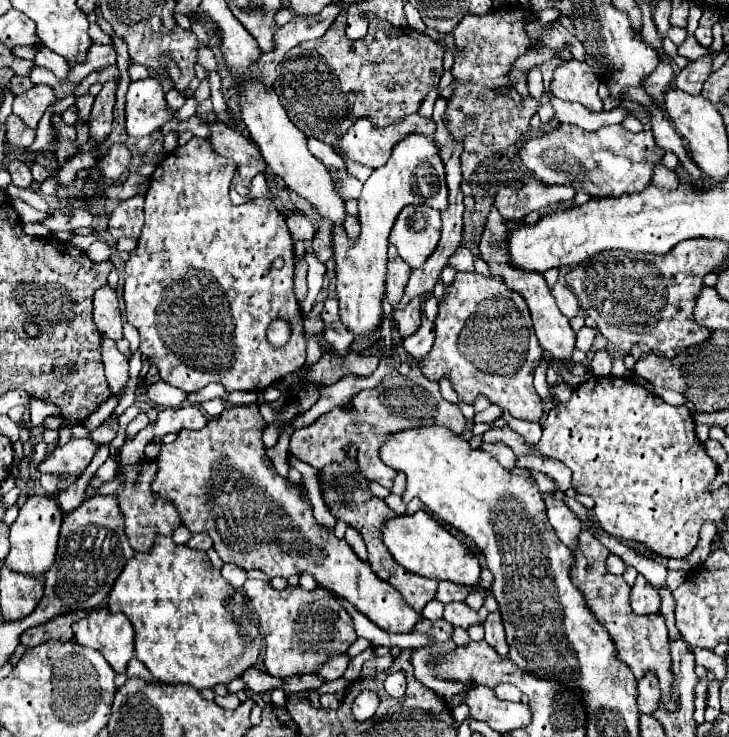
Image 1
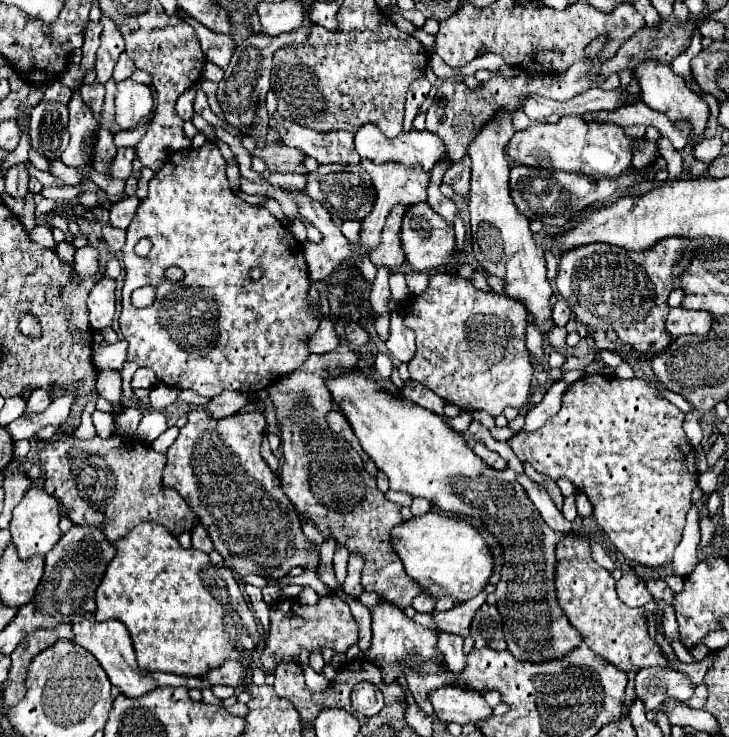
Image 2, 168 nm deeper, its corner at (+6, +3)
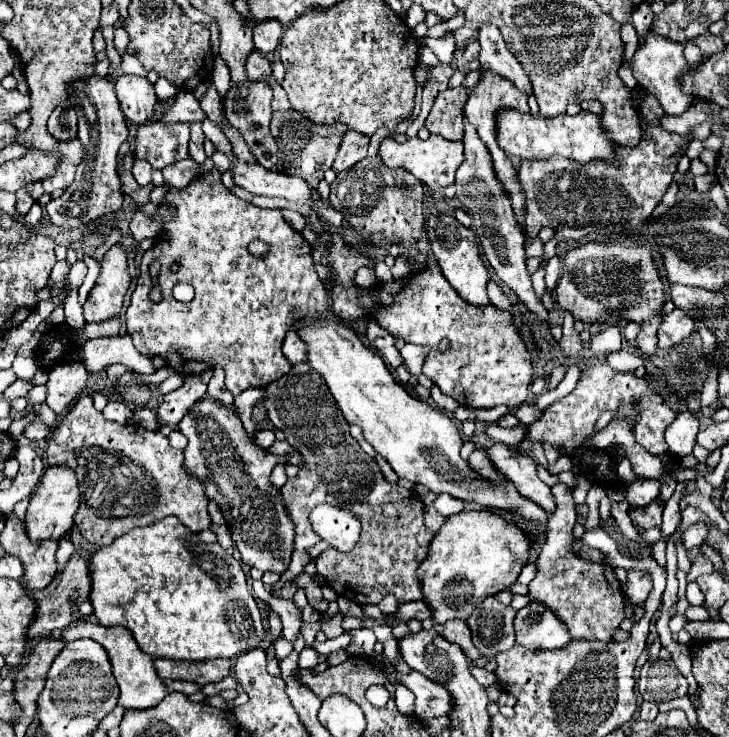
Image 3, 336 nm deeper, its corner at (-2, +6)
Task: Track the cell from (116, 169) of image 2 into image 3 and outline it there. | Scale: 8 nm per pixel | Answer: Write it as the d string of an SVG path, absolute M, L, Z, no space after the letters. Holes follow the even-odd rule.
M135 160L131 172L133 172L135 180L137 180L141 186L147 186L147 184L153 182L153 180L151 180L151 166L149 166L147 162L143 162L143 160Z

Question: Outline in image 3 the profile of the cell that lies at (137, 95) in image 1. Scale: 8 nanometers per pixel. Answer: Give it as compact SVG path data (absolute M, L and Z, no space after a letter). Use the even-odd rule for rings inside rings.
M121 74L115 82L115 92L127 124L141 126L155 118L153 106L157 102L157 96L153 84L147 78Z

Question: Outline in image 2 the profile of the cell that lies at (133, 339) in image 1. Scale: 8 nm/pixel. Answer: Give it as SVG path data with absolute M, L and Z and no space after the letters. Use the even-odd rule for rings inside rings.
M119 341L115 345L103 343L103 345L93 345L93 357L95 357L95 367L99 371L105 369L121 369L127 357L127 341Z

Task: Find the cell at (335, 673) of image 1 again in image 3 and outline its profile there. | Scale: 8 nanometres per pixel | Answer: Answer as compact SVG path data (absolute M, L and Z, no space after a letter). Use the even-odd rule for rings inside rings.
M305 648L299 654L299 666L301 668L315 668L321 662L325 662L325 656L323 654L317 654L313 648Z

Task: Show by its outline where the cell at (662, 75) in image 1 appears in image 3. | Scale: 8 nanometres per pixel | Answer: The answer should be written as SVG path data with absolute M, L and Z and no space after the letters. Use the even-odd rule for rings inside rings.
M495 24L479 26L479 42L481 42L481 54L479 54L481 68L515 82L519 90L527 90L527 94L531 94L531 80L523 72L517 58L507 50L505 40L499 28L495 28Z

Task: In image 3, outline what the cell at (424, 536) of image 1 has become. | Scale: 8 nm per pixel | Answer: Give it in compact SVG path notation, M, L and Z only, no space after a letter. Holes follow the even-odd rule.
M469 510L449 516L429 546L429 556L419 566L423 600L431 608L437 624L447 620L467 620L487 598L509 590L529 560L531 540L513 522L489 510Z

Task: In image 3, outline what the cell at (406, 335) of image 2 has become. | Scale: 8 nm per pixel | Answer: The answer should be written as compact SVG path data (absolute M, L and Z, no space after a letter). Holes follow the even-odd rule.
M405 344L401 348L401 356L405 360L405 366L409 368L411 374L419 376L421 374L421 368L423 368L423 360L427 358L427 352L431 348L423 348L423 346L417 346L417 344Z

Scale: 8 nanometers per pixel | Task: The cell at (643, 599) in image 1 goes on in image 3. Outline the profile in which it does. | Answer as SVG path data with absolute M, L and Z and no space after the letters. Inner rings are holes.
M627 570L627 594L631 596L633 604L647 600L651 588L653 588L653 582L651 582L651 576L647 572Z

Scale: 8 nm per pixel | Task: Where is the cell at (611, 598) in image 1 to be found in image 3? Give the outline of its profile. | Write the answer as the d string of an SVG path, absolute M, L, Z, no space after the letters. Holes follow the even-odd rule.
M557 484L551 488L557 510L551 514L547 522L547 542L539 554L539 572L535 580L529 584L529 598L545 608L551 608L567 624L569 636L573 640L611 640L611 634L623 622L623 594L619 580L613 574L613 568L605 564L593 564L589 560L579 558L573 550L573 528L576 524L576 504L573 502L571 490L565 484Z

